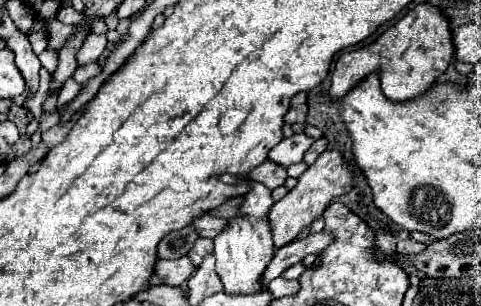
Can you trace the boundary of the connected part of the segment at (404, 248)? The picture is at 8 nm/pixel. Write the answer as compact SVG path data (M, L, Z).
M404 239L404 241L398 241L398 247L396 247L396 253L398 255L408 255L408 253L420 253L424 251L426 245L424 243L418 243L414 239Z

